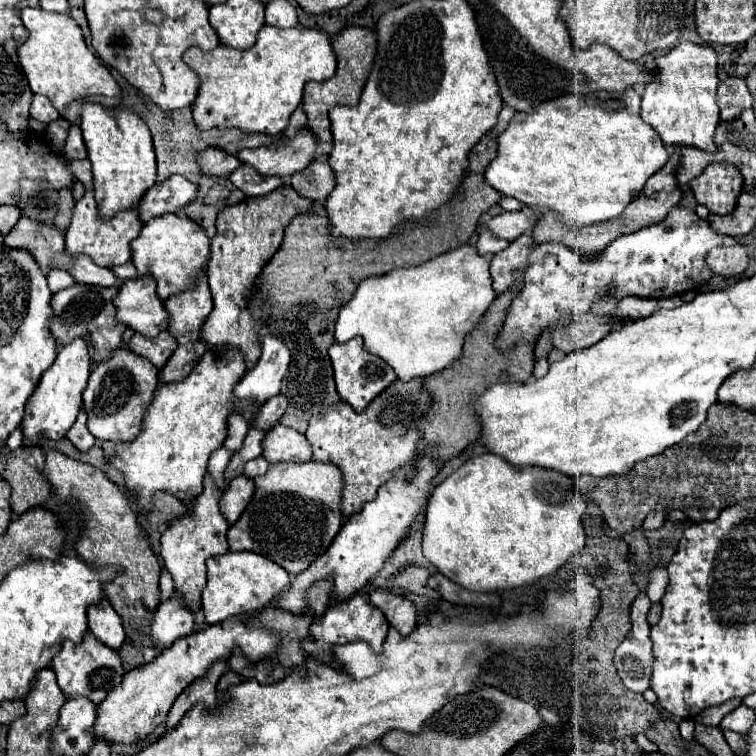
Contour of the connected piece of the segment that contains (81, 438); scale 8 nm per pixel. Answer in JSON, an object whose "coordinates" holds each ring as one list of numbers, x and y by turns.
{"coordinates":[[82,410,74,422,74,426,68,430,68,440,80,450,80,452,86,452,90,450,94,444,96,444,96,438,88,432,86,428,86,412]]}

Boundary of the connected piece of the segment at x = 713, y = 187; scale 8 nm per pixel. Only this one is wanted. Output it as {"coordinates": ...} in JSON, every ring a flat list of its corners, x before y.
{"coordinates":[[714,162,706,166,698,178,690,180,690,188,698,202,706,204,714,214,728,214,734,210,742,186,742,174,734,164,728,162]]}

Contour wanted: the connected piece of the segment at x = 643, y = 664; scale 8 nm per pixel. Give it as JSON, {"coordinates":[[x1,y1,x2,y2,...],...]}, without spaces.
{"coordinates":[[640,594,634,600,630,618,632,618,632,628,622,640,622,644,616,648,614,654,614,664,618,668,618,676,622,678,624,686,632,692,646,692,650,688,650,678,652,678,652,664,654,664,654,654,652,654,652,640,650,640,650,624,646,622,646,614,650,610,652,602,648,600,646,594]]}

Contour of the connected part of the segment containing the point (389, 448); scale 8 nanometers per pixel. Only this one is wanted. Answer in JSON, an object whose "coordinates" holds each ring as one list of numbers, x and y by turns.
{"coordinates":[[412,378,408,382,394,380,362,412,354,412,346,402,338,402,326,412,312,416,306,438,312,446,314,460,340,466,344,474,342,514,346,518,358,512,364,502,374,500,378,486,386,482,398,466,410,462,422,438,416,422,420,422,430,408,432,396,426,390,424,378]]}

